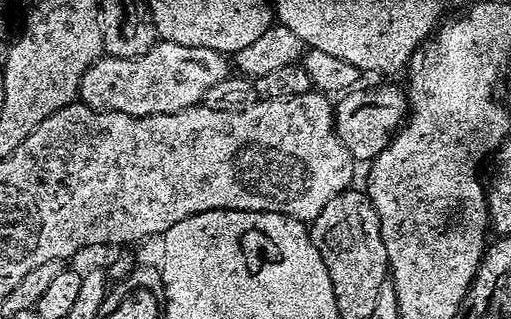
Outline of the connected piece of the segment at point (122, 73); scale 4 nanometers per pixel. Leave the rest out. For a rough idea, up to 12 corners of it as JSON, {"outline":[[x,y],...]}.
{"outline":[[160,39],[104,55],[78,99],[130,116],[196,107],[224,53]]}

